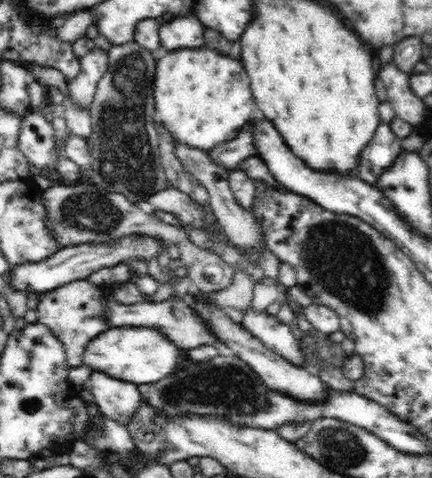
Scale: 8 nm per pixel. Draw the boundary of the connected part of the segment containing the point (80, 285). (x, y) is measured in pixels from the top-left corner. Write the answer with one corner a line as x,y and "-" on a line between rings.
89,279
70,281
40,294
40,306
36,306
32,314
36,323
45,324
60,339
71,367
82,365
82,356
88,344
110,328
105,309
112,298
102,296
106,296
112,286
94,286
94,282

